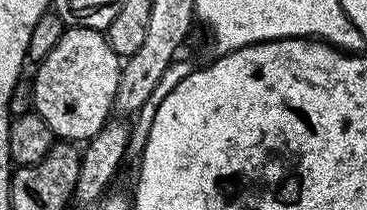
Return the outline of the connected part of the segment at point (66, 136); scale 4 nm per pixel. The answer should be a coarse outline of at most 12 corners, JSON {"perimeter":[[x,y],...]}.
{"perimeter":[[68,27],[38,64],[34,110],[60,140],[112,118],[104,32]]}

